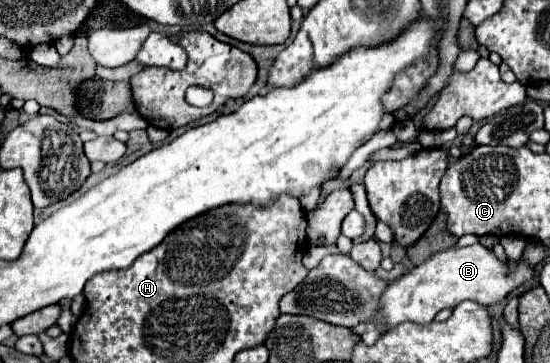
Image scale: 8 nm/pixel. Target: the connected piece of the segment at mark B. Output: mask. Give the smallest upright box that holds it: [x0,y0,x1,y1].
[353,243,533,345]

